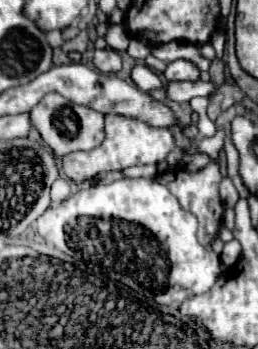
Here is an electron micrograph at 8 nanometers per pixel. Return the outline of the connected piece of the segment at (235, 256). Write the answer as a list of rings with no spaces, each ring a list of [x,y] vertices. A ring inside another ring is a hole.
[[[233,238],[233,240],[227,242],[225,248],[223,248],[223,254],[221,254],[221,266],[223,266],[223,268],[233,266],[233,264],[239,260],[239,256],[241,256],[241,244],[239,244],[239,240]]]

